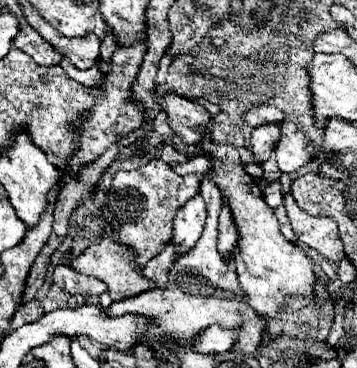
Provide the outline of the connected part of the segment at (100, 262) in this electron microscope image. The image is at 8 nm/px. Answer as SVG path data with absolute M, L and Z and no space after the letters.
M111 226L107 228L107 238L105 240L101 238L99 242L91 244L77 260L71 260L69 266L79 274L87 274L87 276L95 276L95 278L103 280L115 302L131 298L131 296L139 296L139 294L155 288L155 284L151 284L143 276L141 268L135 268L135 264L131 264L131 248L127 248L127 244L119 244L119 240L113 238L113 228Z

